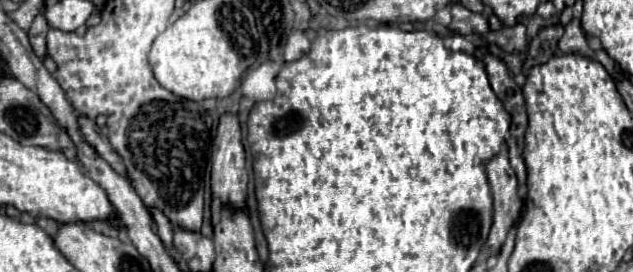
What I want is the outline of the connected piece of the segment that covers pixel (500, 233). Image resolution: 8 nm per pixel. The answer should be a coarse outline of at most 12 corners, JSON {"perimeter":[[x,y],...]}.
{"perimeter":[[505,146],[487,164],[493,226],[485,248],[497,256],[521,210]]}

